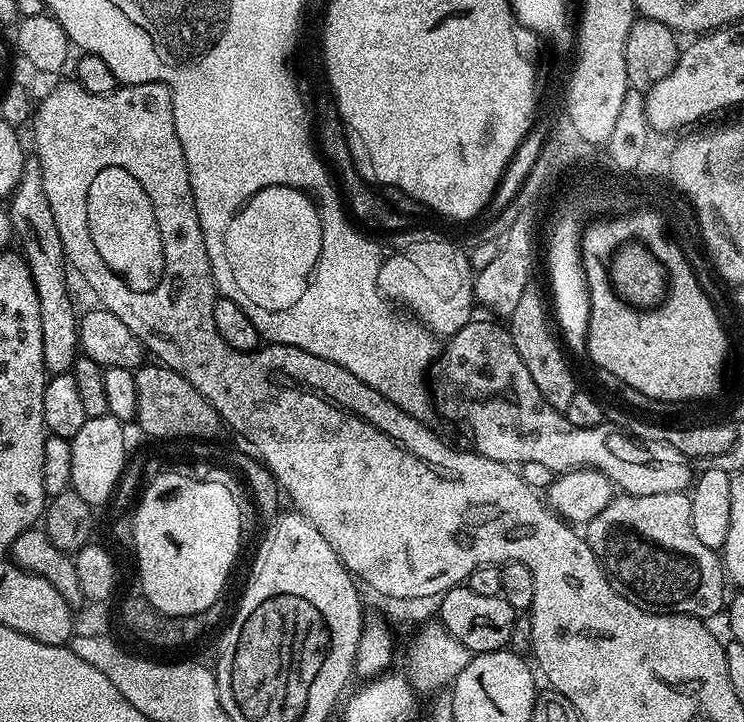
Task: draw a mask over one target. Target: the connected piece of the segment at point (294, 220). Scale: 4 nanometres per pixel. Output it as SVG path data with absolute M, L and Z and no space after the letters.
M272 186L263 188L241 205L226 230L226 260L235 287L245 291L246 298L268 312L289 312L299 307L310 276L319 265L322 248L320 212L315 201L298 188Z

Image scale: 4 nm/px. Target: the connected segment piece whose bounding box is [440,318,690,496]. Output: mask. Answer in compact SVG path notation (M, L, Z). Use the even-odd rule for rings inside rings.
M473 318L468 324L462 326L457 333L447 337L446 344L448 349L443 349L442 360L444 356L444 365L440 368L440 396L444 399L444 412L452 420L457 420L458 423L468 423L468 428L472 431L472 440L474 443L475 451L479 452L481 456L497 460L509 466L519 466L526 462L539 462L541 466L546 466L552 473L559 474L567 472L573 468L596 468L602 474L606 474L606 478L614 485L621 493L630 496L641 496L642 494L674 494L675 492L683 492L689 487L690 476L688 480L689 465L683 459L673 458L664 460L657 458L655 455L648 456L649 449L641 446L636 442L629 442L630 444L620 444L620 431L619 427L613 426L611 423L605 422L594 426L593 428L583 428L582 426L574 426L574 422L568 420L567 415L561 409L550 406L550 402L546 402L546 398L542 398L542 390L538 390L538 386L534 386L534 378L530 378L530 370L526 370L526 362L522 362L522 358L518 358L518 350L512 341L511 331L507 327L504 328L503 323L494 322L498 324L491 324L488 320L479 320Z

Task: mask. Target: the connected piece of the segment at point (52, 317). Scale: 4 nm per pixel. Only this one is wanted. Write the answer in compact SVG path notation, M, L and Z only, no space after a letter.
M35 158L25 159L18 186L12 192L6 207L12 223L13 237L18 244L20 240L19 251L28 263L34 290L40 299L44 370L49 377L61 376L64 372L72 371L72 365L81 351L78 311L76 312L71 298L68 297L69 269L64 259L62 238L58 234L57 224L54 223L54 214L50 211L46 186L42 186L42 166Z

